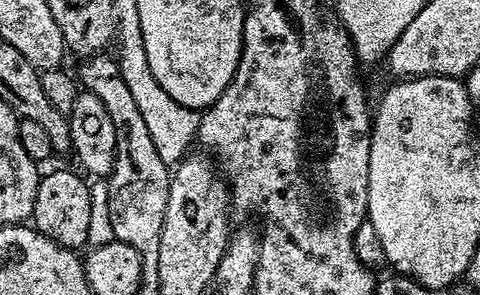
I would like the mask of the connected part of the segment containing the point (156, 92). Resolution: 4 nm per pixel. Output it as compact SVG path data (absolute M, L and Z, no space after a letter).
M138 26L131 27L121 27L118 32L120 76L126 78L126 87L129 88L130 94L134 94L134 102L138 102L142 118L146 118L146 127L150 130L150 138L154 138L154 146L158 149L162 162L175 166L189 155L188 147L196 140L201 113L195 108L187 108L174 102L174 98L170 98L170 94L166 94L166 90L158 86L154 74L150 74L150 62L146 62L146 46L142 42L142 30Z

